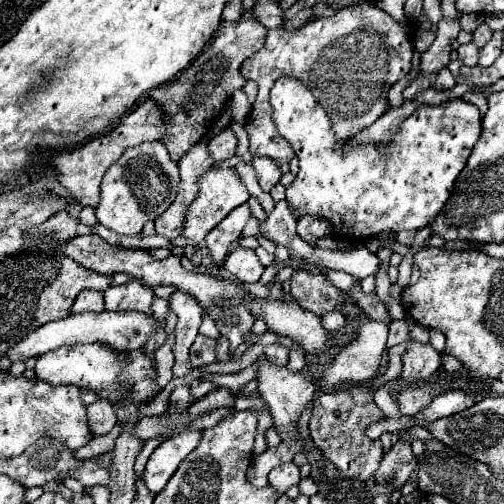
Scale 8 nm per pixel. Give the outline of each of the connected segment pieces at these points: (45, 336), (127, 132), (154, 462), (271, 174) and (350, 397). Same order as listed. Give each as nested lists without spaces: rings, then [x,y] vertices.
[[[140,312],[70,314],[68,318],[48,322],[44,326],[40,326],[38,330],[30,332],[24,340],[10,346],[4,356],[10,362],[18,362],[18,360],[28,360],[32,356],[40,356],[40,354],[56,350],[60,346],[78,344],[78,342],[108,342],[112,348],[116,348],[120,352],[132,352],[132,350],[138,350],[146,342],[146,338],[152,333],[154,326],[156,326],[156,320],[152,316],[146,316],[146,314],[140,314]]]
[[[146,100],[142,104],[138,104],[132,114],[128,114],[124,120],[120,120],[120,124],[110,130],[108,134],[102,134],[90,142],[86,142],[80,148],[74,148],[66,154],[58,154],[56,156],[56,172],[58,172],[58,180],[64,188],[68,188],[74,198],[82,204],[82,206],[98,206],[100,200],[100,184],[102,178],[106,174],[106,170],[132,146],[140,146],[144,142],[156,142],[162,140],[166,130],[164,130],[164,112],[162,108],[154,102],[154,100]]]
[[[182,432],[168,438],[152,452],[144,470],[144,482],[152,494],[158,494],[168,484],[186,454],[198,446],[198,440],[200,432]]]
[[[254,156],[254,158],[252,158],[252,166],[254,166],[256,174],[258,174],[258,182],[260,182],[262,190],[264,190],[264,192],[270,192],[270,190],[274,188],[274,184],[278,184],[278,180],[280,180],[280,176],[282,176],[276,160]]]
[[[366,384],[354,386],[344,392],[326,392],[314,402],[314,412],[310,418],[310,436],[320,454],[330,460],[348,480],[366,482],[382,462],[384,450],[380,440],[370,440],[364,430],[382,418],[382,410],[374,404],[372,392],[368,392]]]

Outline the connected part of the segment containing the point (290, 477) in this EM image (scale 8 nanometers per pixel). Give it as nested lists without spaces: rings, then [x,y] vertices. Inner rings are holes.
[[[294,462],[282,464],[282,466],[278,466],[278,468],[274,468],[274,470],[270,472],[268,480],[270,480],[270,486],[272,486],[276,492],[284,494],[290,486],[294,486],[294,484],[300,482],[300,468],[298,468]]]

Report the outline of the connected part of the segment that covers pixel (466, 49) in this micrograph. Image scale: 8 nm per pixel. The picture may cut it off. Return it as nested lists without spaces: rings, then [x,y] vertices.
[[[474,42],[464,44],[464,46],[460,46],[460,48],[458,48],[458,58],[460,58],[466,66],[474,66],[474,64],[478,64],[480,48],[478,48]]]

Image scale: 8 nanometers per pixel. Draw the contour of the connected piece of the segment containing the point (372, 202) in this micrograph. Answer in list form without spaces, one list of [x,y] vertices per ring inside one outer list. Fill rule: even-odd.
[[[278,78],[270,92],[270,104],[274,110],[272,120],[276,128],[280,130],[282,138],[290,142],[296,156],[300,158],[300,172],[296,180],[286,188],[286,202],[290,210],[298,218],[306,214],[328,220],[334,228],[334,236],[348,238],[352,242],[354,238],[360,240],[366,236],[376,236],[382,230],[396,234],[402,230],[418,230],[426,224],[432,224],[432,220],[440,214],[440,210],[452,196],[454,182],[462,172],[480,134],[480,112],[474,104],[468,104],[464,100],[448,100],[438,106],[418,104],[418,108],[400,122],[388,144],[352,140],[336,142],[328,112],[320,106],[318,100],[314,100],[308,86],[304,86],[296,78]]]

